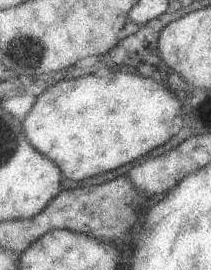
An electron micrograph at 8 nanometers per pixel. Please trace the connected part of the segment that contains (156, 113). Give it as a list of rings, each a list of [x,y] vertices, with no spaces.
[[[124,70],[65,79],[37,98],[35,108],[22,122],[27,138],[57,162],[67,181],[117,170],[165,146],[174,137],[171,122],[183,112],[183,103],[170,88]]]

